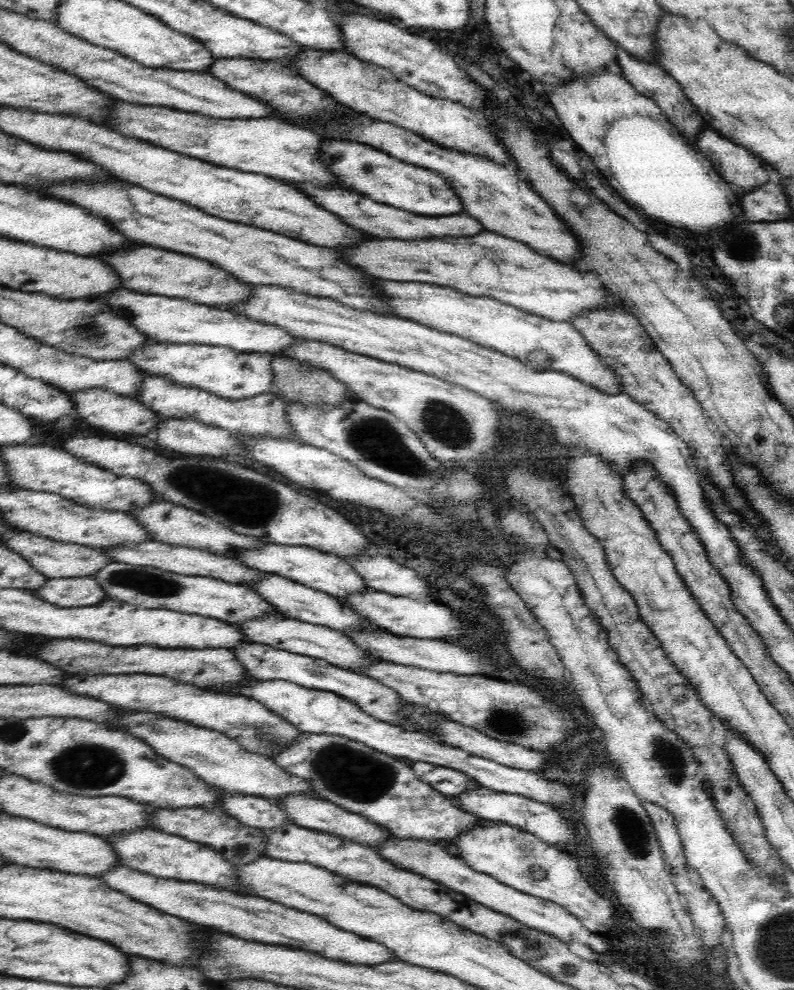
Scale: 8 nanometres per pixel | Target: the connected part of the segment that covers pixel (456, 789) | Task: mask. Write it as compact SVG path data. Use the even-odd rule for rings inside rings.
M415 762L411 766L414 775L420 781L428 783L430 787L436 789L436 792L450 800L459 797L464 791L475 791L480 788L476 780L459 770L428 764L428 762Z

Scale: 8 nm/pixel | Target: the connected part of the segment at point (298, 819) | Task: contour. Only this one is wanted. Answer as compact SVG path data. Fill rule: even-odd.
M298 793L294 794L294 796L286 797L276 803L281 804L281 807L287 812L288 818L291 820L292 824L301 826L302 828L338 836L341 839L364 845L364 847L368 847L369 849L377 850L390 836L389 830L383 826L370 822L361 814L348 812L326 799L306 797L306 795L302 795L302 793Z

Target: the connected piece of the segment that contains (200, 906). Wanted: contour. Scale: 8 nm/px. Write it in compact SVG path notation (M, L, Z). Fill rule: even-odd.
M122 865L108 871L108 874L104 874L101 878L110 888L124 892L126 896L130 896L138 902L150 904L152 908L156 908L160 912L178 916L182 920L190 920L194 924L210 926L220 932L228 932L228 934L244 938L244 940L252 940L252 942L260 942L260 944L284 944L290 948L318 952L320 956L324 956L328 960L338 960L350 965L376 966L398 961L397 956L380 942L362 938L352 932L344 932L318 916L312 916L306 912L296 912L292 908L286 908L282 904L276 904L276 902L270 902L264 898L238 896L238 893L196 884L192 881L163 879Z

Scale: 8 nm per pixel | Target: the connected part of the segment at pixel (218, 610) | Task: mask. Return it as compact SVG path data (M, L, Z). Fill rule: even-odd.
M110 563L95 574L110 599L128 603L147 610L167 609L190 615L204 616L221 622L240 626L264 618L288 618L278 613L274 604L262 599L254 588L230 584L202 576L180 576L149 566L132 566L124 563Z

